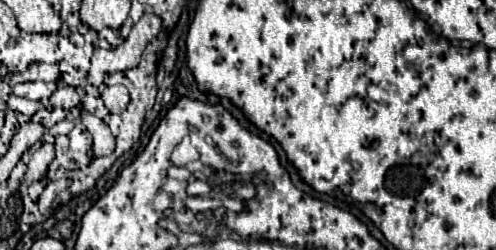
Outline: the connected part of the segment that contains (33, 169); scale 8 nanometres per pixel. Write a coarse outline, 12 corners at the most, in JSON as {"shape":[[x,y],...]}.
{"shape":[[40,148],[27,164],[25,182],[44,179],[55,155]]}

